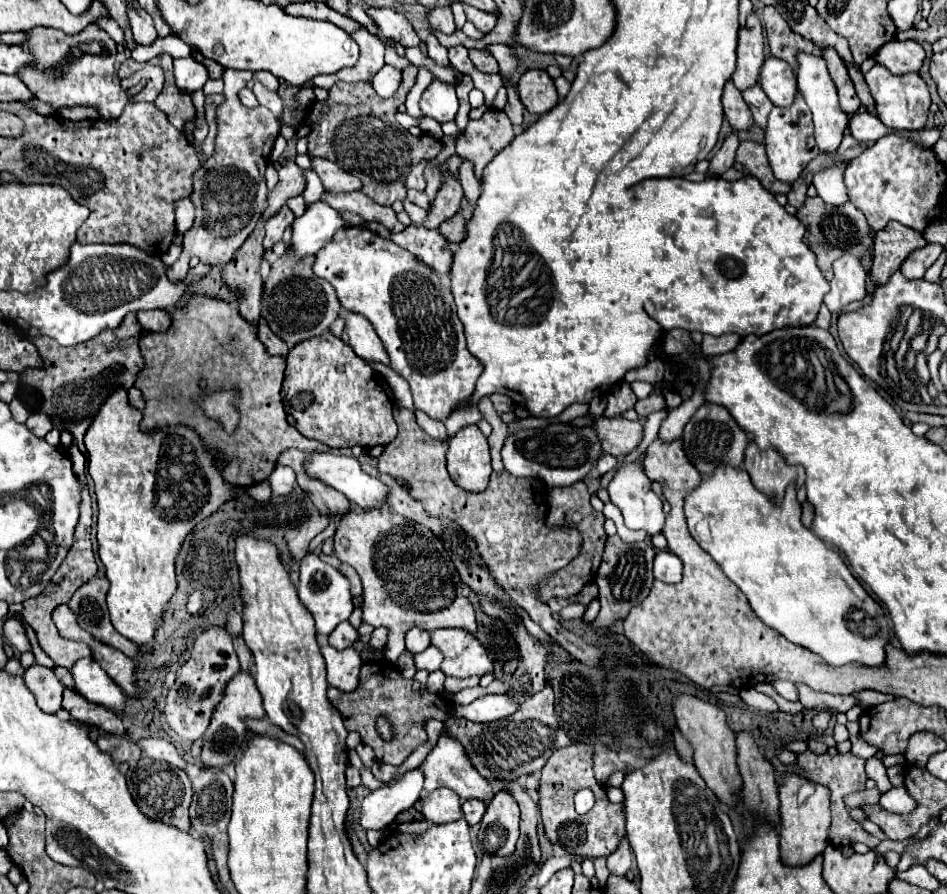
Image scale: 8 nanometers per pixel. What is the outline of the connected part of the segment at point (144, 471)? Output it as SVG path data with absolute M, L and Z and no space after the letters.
M117 390L105 400L99 414L95 416L91 428L85 434L85 446L89 462L87 470L95 484L99 506L97 548L111 582L111 588L107 592L111 624L121 636L139 644L139 648L151 648L155 644L157 628L163 626L165 608L177 592L175 558L187 534L201 520L209 518L223 502L227 502L235 486L221 480L213 454L207 454L203 450L201 440L199 436L195 436L195 432L183 426L175 426L163 428L151 436L143 436L143 432L139 432L139 420L141 412L129 406L127 390Z

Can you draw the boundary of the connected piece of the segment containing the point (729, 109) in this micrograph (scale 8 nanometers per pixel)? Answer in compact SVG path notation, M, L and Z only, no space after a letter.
M731 80L725 84L723 88L723 110L725 110L725 118L731 122L733 128L743 130L749 128L753 124L751 120L751 112L745 104L745 100L741 98L741 92L731 84Z

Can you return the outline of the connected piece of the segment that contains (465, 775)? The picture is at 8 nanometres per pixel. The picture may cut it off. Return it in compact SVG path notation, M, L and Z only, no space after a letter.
M443 728L439 734L439 740L437 740L437 746L431 750L431 754L425 758L425 762L419 766L419 770L423 770L423 774L425 774L425 790L431 792L435 788L445 786L445 788L451 788L453 792L457 792L459 798L463 798L463 800L467 800L467 798L479 798L479 800L491 798L493 796L491 786L471 764L469 756L465 754L463 744L447 734L449 732Z

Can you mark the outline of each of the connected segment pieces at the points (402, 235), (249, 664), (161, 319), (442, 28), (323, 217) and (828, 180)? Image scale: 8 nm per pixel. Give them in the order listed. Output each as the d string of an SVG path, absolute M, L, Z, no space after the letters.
M407 226L403 232L391 234L391 240L409 250L413 256L419 256L419 260L429 264L435 272L449 274L453 248L437 230L427 230L425 226Z
M233 638L233 644L235 644L237 656L239 656L239 660L241 660L241 668L243 668L245 672L253 674L253 654L251 654L251 650L245 646L243 640L235 640L235 638Z
M139 310L137 322L143 330L163 332L169 328L169 314L165 310Z
M451 6L429 8L427 20L429 20L429 28L433 32L443 32L443 34L453 34L455 32L455 22L453 22Z
M315 202L307 206L301 218L295 218L291 248L299 256L317 254L339 228L347 228L347 226L349 224L335 208L323 202Z
M835 162L829 170L817 174L813 178L813 184L817 188L817 194L827 202L827 204L843 204L847 202L847 188L843 184L843 170L845 170L845 162Z

